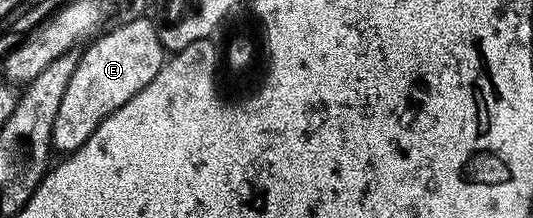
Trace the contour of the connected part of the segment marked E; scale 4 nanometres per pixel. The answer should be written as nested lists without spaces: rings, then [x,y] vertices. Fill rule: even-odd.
[[[150,18],[127,19],[127,24],[122,24],[111,32],[103,31],[97,39],[90,42],[95,44],[85,45],[86,53],[83,51],[79,55],[76,71],[68,82],[68,90],[64,90],[60,110],[56,110],[56,122],[50,135],[55,153],[69,154],[84,146],[84,142],[88,142],[96,126],[100,126],[100,122],[104,122],[108,114],[124,106],[128,98],[140,94],[140,90],[144,90],[144,86],[148,86],[148,82],[156,78],[164,63],[164,49],[160,28],[146,19]]]

